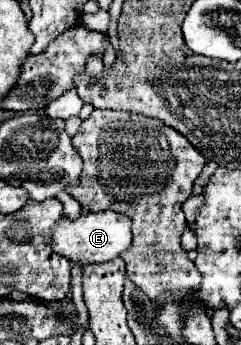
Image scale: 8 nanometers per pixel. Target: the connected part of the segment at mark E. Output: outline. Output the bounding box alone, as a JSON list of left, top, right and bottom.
[53,211,133,263]

